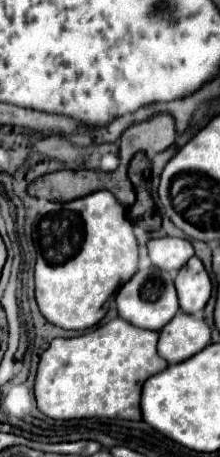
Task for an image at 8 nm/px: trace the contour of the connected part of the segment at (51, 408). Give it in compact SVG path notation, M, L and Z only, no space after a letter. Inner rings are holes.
M121 317L73 339L53 339L39 359L37 409L51 419L109 417L139 421L139 397L145 379L167 367L157 353L157 339L159 333L137 329Z

